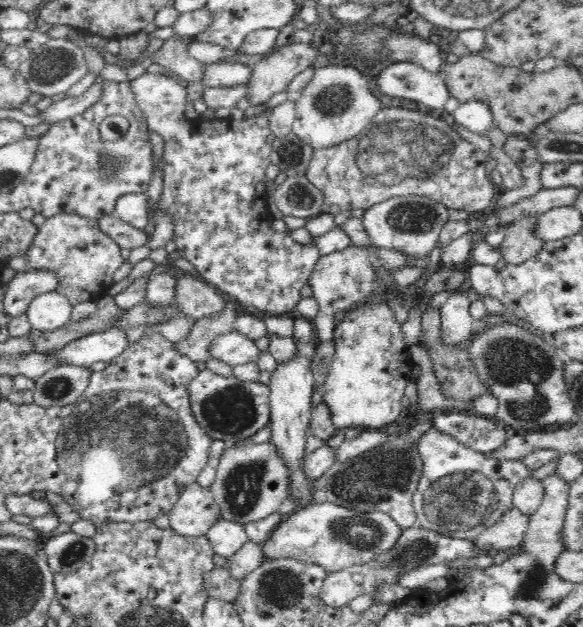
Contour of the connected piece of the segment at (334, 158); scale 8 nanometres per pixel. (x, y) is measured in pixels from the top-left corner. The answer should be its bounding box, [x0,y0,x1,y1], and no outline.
[306,102,494,216]

